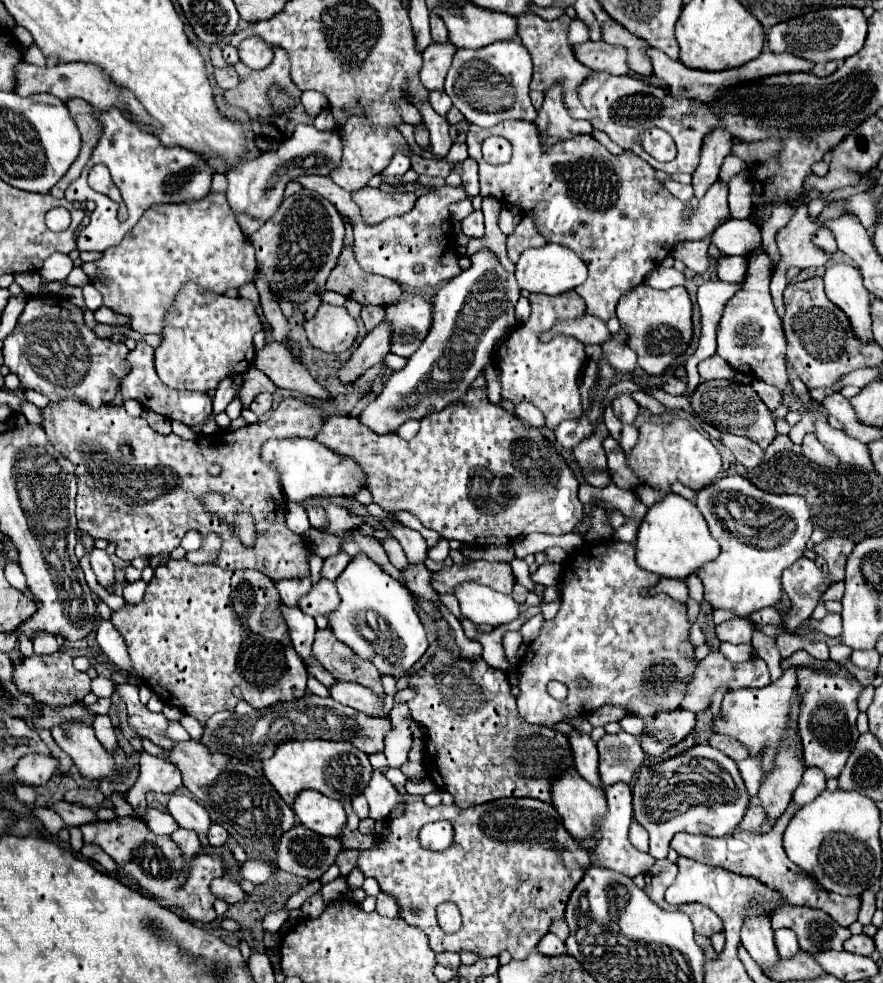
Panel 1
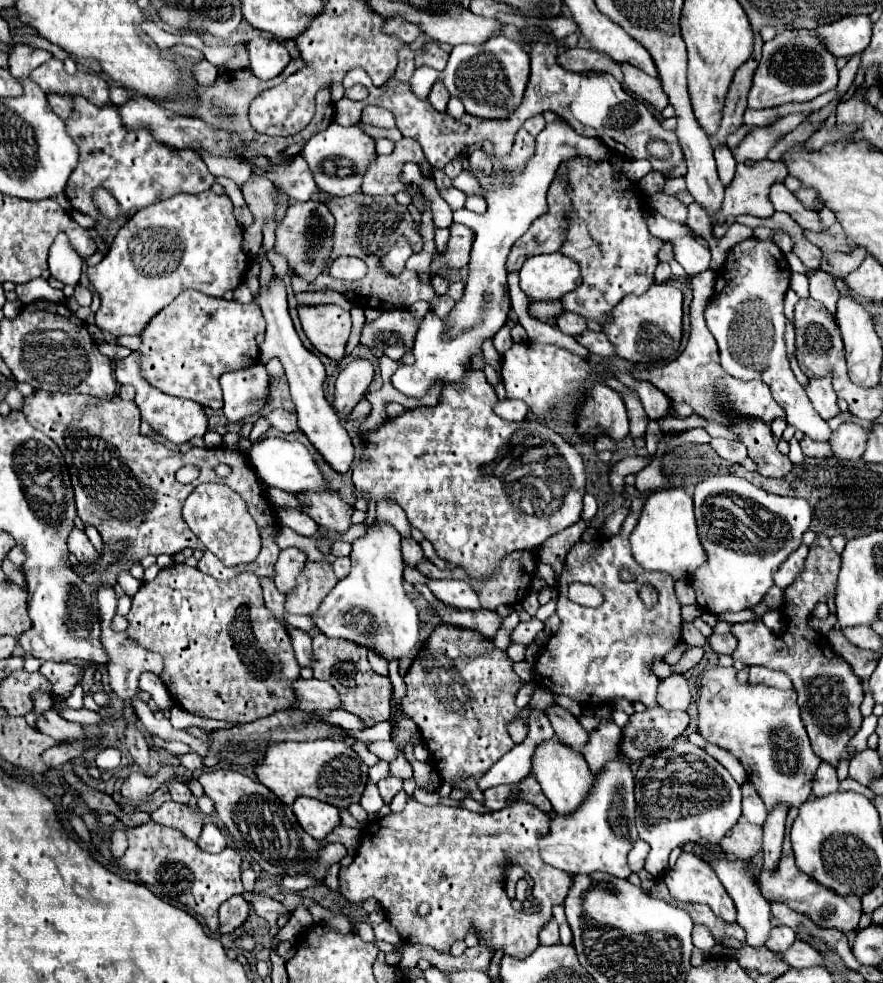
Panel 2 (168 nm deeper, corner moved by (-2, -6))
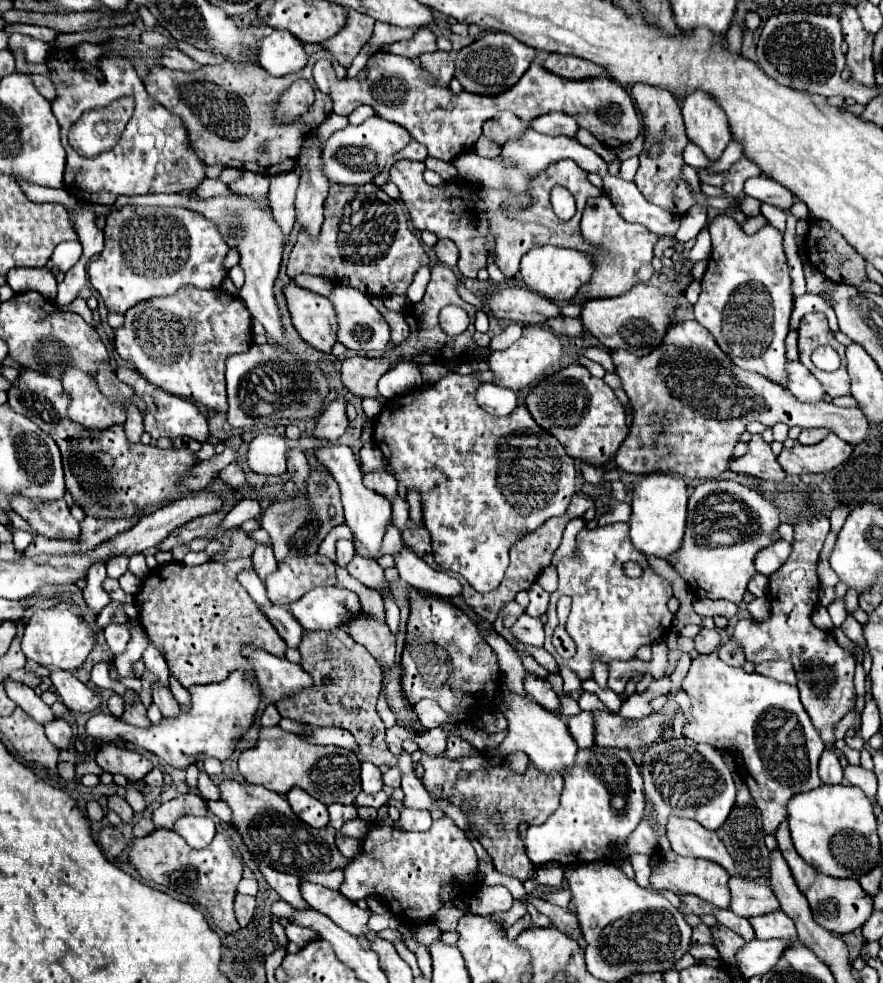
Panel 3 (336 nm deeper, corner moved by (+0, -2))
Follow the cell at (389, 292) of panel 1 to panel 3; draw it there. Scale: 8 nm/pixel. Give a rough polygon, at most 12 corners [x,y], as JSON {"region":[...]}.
{"region":[[331,186],[287,276],[405,296],[429,262],[379,186]]}

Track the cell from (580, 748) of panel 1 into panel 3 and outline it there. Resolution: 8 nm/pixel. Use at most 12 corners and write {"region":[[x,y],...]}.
{"region":[[535,674],[525,676],[527,694],[545,710],[559,714],[561,700],[551,684]]}

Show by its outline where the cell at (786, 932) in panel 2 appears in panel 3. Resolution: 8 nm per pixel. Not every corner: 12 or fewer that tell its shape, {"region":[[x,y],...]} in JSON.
{"region":[[777,910],[749,918],[759,940],[797,938],[793,920]]}

